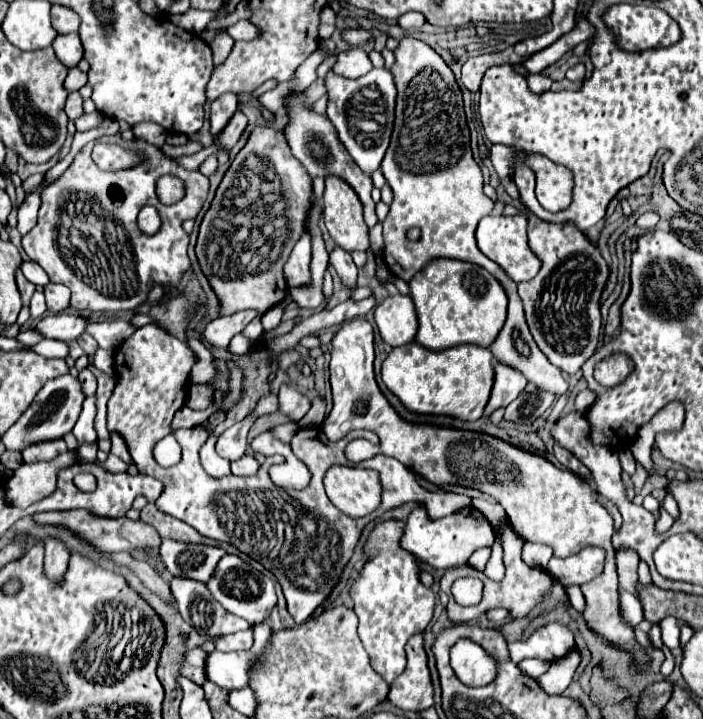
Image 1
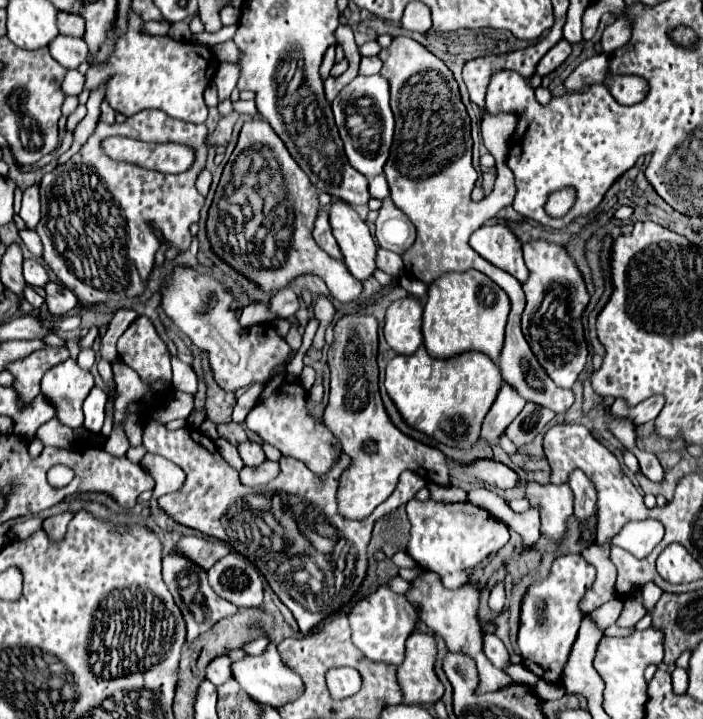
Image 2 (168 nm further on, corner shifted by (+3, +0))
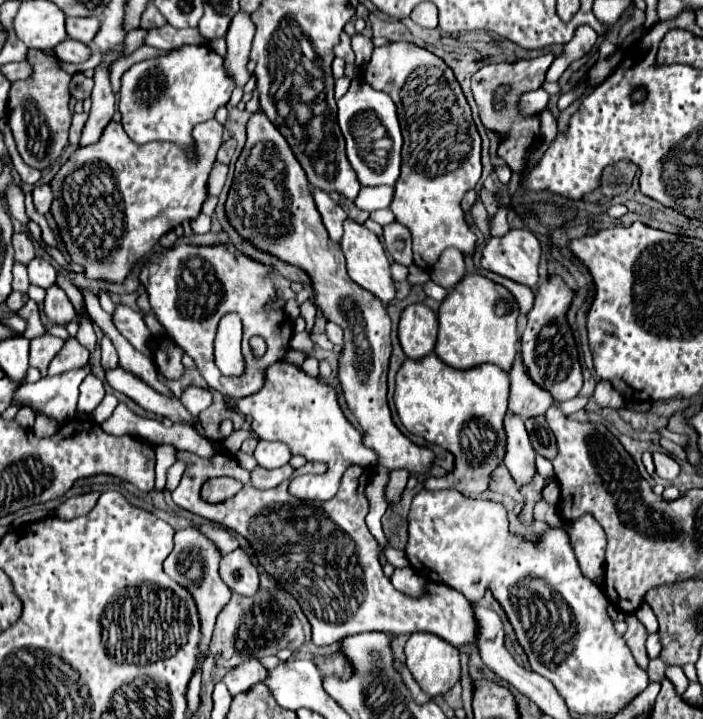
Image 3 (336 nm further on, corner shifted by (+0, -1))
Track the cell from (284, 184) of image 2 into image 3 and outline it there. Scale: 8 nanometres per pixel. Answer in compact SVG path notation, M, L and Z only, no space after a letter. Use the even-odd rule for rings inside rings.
M261 111L253 113L247 123L247 143L235 163L235 177L233 177L233 185L231 185L227 201L225 201L225 213L227 213L227 219L233 225L233 229L243 239L247 239L255 249L267 251L273 257L303 269L313 281L313 289L317 293L317 307L321 307L321 311L325 313L325 317L329 321L337 323L345 331L345 345L339 355L337 377L341 383L343 397L345 397L351 413L355 415L357 423L363 429L363 445L369 447L371 451L377 451L379 465L383 465L385 469L407 469L407 471L413 471L413 475L427 473L433 467L435 453L429 447L419 447L419 445L411 443L395 427L391 413L389 413L389 405L387 405L387 371L389 371L389 357L391 357L391 339L389 339L391 319L389 319L383 303L379 299L375 299L373 293L365 291L363 287L359 287L357 283L353 283L349 279L347 269L345 269L345 257L341 253L339 243L331 243L331 239L327 239L329 235L321 223L321 215L317 213L317 207L313 201L313 189L309 187L309 181L305 179L305 171L301 171L301 165L297 163L297 159L293 159L293 151L289 151L289 143L285 143L285 139L281 139L281 133L273 127L273 123L269 123L269 119L265 119L265 115L261 115Z

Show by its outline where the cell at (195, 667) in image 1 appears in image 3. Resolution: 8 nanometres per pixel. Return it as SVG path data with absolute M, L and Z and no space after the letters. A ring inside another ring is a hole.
M249 659L229 669L229 673L223 677L223 683L227 685L231 695L237 695L241 691L247 691L251 685L263 681L265 675L267 675L267 669L257 659Z

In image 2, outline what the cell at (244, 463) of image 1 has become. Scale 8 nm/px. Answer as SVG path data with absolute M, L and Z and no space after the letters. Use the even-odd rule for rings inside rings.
M266 460L260 466L244 466L240 470L240 482L244 486L264 486L266 482L270 482L274 476L278 476L278 462L270 462Z

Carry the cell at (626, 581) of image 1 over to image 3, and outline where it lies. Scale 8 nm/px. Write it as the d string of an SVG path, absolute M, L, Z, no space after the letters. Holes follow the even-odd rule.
M627 613L625 615L625 623L627 623L627 631L623 633L623 639L627 643L627 647L631 649L633 657L637 659L637 663L641 667L647 667L649 657L645 651L645 639L647 639L647 631L643 627L643 623L637 619L635 613Z

